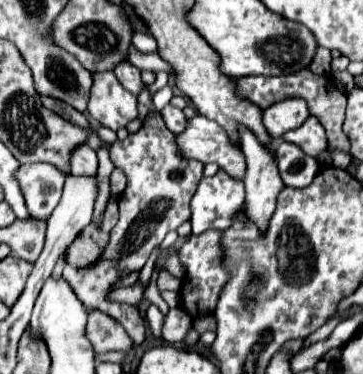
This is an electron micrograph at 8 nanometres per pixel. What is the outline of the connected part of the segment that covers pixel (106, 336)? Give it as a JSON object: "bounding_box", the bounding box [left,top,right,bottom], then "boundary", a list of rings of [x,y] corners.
{"bounding_box":[86,310,134,354],"boundary":[[[90,310],[88,314],[88,326],[86,336],[90,338],[96,354],[106,354],[110,350],[130,350],[134,342],[126,334],[120,322],[114,322],[114,318],[102,314],[100,310]]]}

